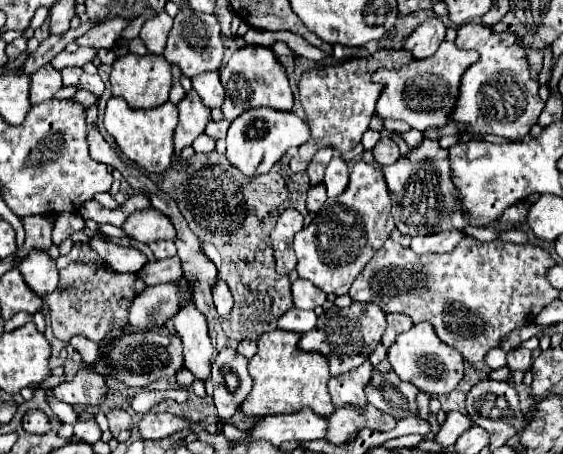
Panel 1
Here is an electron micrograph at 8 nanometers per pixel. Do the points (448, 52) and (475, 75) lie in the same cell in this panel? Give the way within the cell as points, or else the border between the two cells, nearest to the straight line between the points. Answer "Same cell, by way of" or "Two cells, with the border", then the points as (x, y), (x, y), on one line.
Two cells, with the border (457, 96), (457, 93), (460, 91), (460, 80), (464, 72), (478, 61), (479, 53), (473, 50), (458, 48), (455, 42)

